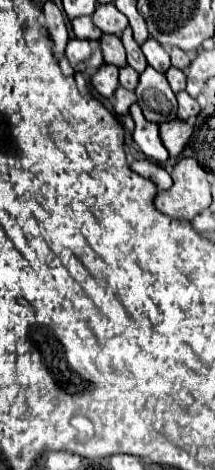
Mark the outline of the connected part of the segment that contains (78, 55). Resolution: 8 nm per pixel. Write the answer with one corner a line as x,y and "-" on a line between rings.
71,38
67,44
67,60
77,72
95,72
103,64
101,48
95,40

